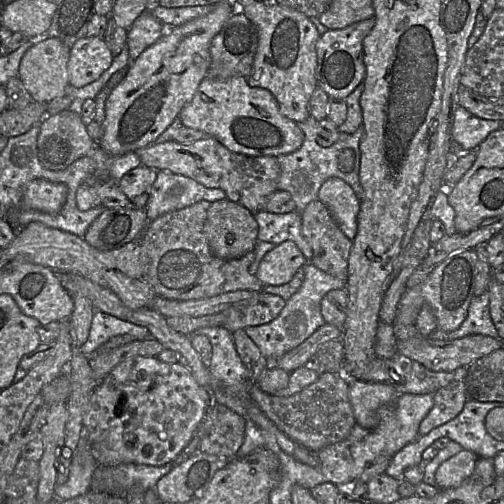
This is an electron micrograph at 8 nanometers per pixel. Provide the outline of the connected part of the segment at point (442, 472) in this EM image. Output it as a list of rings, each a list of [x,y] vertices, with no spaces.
[[[463,448],[438,467],[435,473],[436,486],[439,489],[459,486],[472,475],[478,458],[476,454]]]

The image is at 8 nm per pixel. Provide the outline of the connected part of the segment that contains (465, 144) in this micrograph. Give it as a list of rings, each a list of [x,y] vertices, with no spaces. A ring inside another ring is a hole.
[[[457,107],[452,125],[452,139],[465,152],[477,149],[487,136],[498,130],[501,121],[486,120],[474,116],[463,107]]]

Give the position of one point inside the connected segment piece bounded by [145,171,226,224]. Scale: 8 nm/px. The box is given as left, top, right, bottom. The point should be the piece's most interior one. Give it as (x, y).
(170, 192)

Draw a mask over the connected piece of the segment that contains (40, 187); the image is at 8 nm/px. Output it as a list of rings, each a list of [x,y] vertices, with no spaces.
[[[35,179],[24,187],[21,209],[58,213],[66,202],[68,187],[45,179]]]

